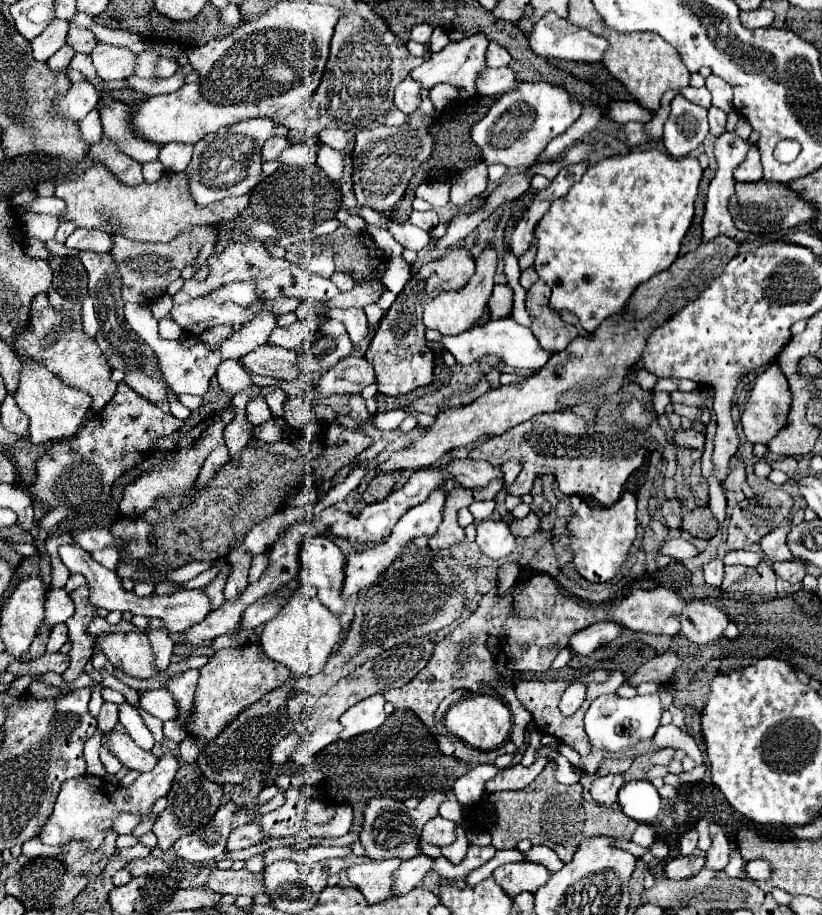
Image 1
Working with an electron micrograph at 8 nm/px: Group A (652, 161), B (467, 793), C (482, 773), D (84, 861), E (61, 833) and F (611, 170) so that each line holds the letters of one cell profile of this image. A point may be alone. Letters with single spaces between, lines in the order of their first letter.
A F
B C
D
E

